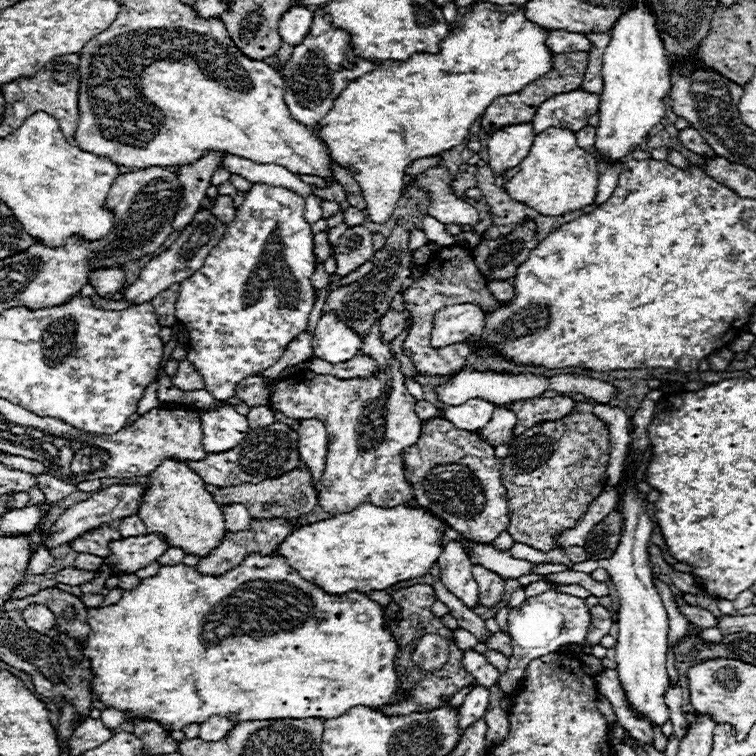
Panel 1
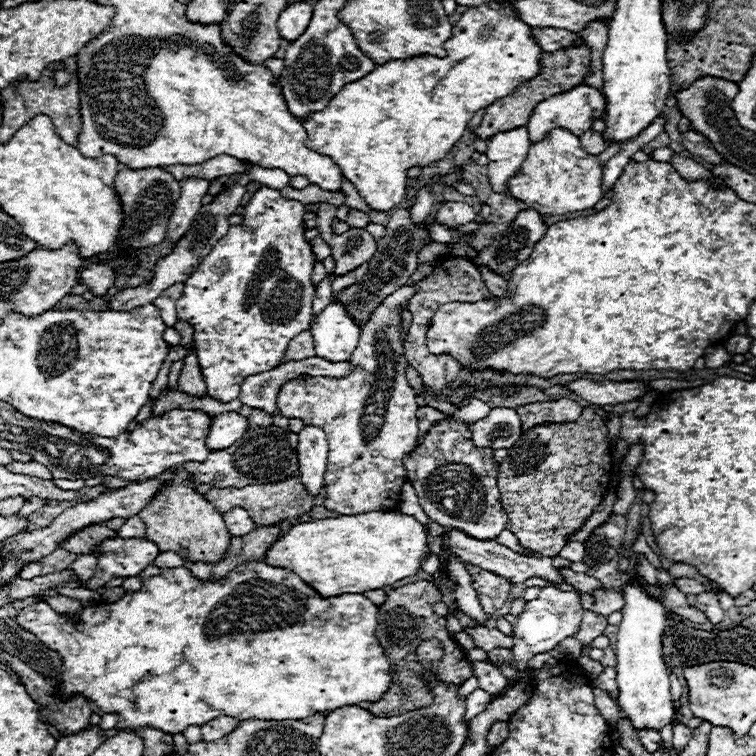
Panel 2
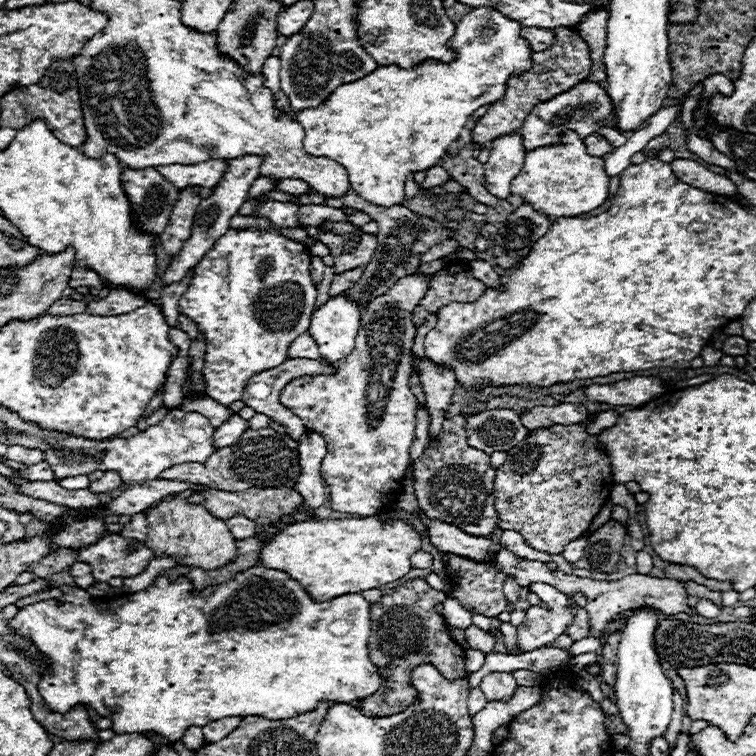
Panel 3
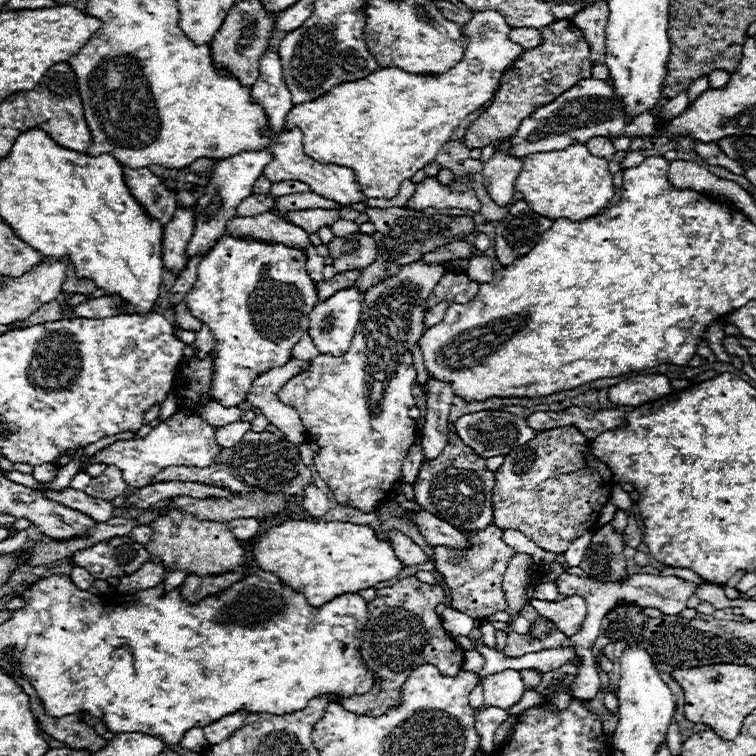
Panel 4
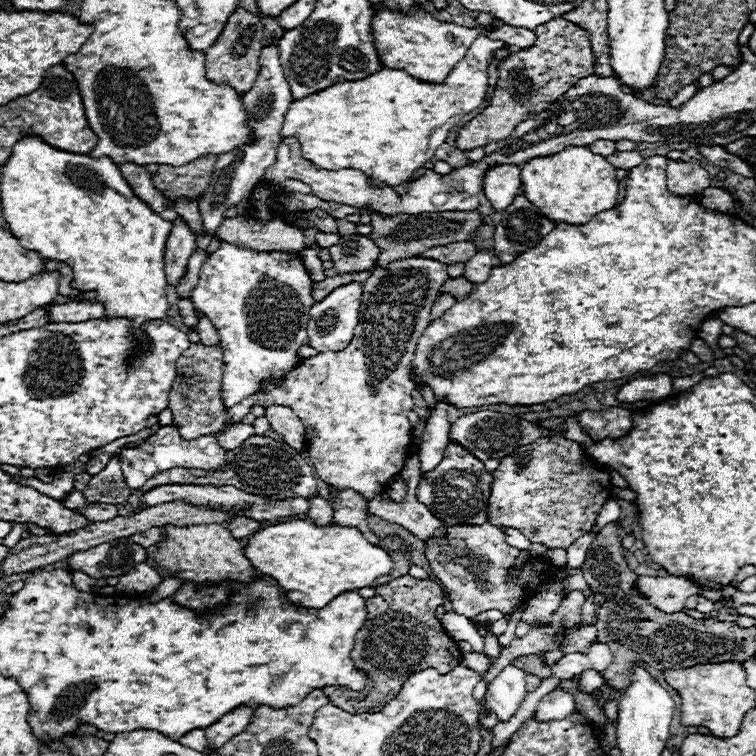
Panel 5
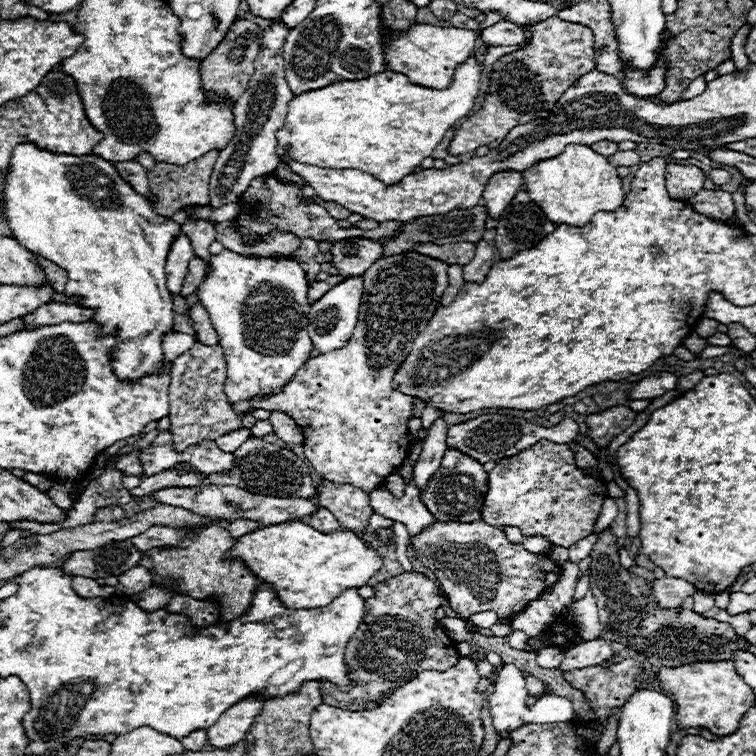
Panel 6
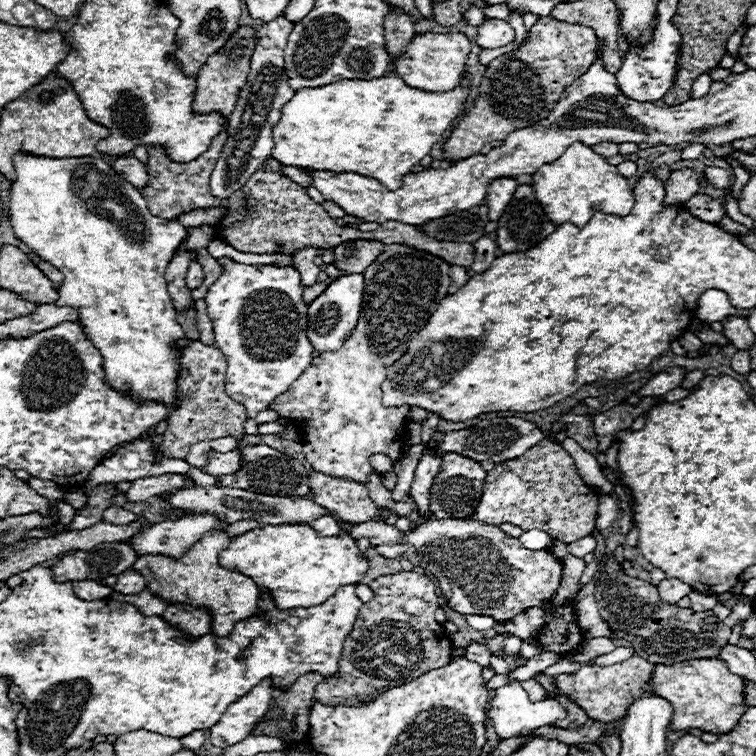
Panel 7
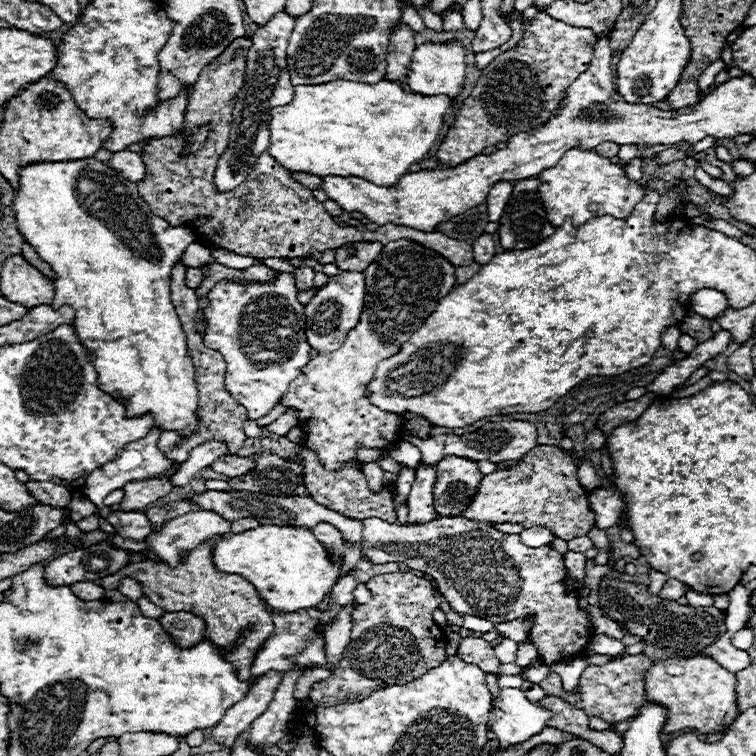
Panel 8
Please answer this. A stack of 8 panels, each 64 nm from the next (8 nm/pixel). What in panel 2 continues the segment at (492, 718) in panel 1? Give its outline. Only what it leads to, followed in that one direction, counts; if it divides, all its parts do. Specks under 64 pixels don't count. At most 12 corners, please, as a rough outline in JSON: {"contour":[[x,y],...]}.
{"contour":[[508,722],[492,724],[488,744],[500,746],[508,738]]}

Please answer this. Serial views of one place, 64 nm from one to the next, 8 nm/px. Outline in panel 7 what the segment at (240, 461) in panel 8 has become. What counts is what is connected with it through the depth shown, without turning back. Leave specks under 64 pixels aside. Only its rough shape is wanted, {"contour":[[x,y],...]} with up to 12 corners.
{"contour":[[240,452],[210,454],[204,472],[228,476],[242,466]]}

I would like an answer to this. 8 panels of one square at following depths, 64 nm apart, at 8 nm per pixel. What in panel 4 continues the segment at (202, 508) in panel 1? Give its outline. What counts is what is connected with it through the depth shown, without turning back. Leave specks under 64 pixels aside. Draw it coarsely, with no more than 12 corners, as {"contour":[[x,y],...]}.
{"contour":[[172,510],[146,544],[164,570],[218,576],[248,564],[222,522]]}

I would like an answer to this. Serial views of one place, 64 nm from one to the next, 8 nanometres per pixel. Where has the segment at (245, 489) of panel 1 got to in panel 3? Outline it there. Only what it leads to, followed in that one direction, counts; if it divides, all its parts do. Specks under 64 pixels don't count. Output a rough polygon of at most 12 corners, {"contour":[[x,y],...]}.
{"contour":[[292,488],[208,490],[186,498],[212,516],[272,524],[302,506]]}

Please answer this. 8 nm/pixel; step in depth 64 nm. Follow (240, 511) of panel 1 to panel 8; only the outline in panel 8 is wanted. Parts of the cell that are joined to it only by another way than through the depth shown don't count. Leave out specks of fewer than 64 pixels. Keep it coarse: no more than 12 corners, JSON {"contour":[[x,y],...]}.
{"contour":[[240,518],[232,522],[230,532],[244,532],[260,526],[254,518]]}

